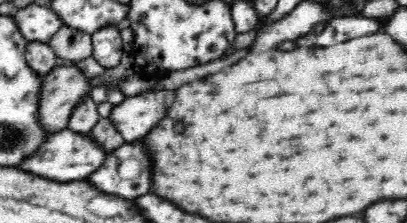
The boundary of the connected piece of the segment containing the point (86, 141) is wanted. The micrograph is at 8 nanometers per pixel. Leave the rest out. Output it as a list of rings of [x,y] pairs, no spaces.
[[[69,128],[52,133],[41,146],[39,150],[23,160],[17,168],[35,175],[43,176],[57,182],[83,181],[89,174],[99,170],[99,166],[105,162],[107,152],[105,149],[93,141],[89,134],[75,132]]]

